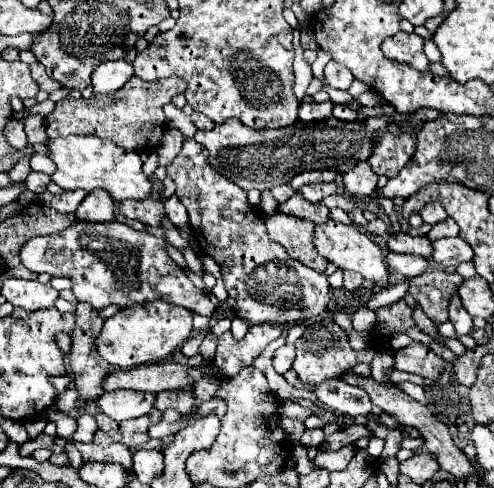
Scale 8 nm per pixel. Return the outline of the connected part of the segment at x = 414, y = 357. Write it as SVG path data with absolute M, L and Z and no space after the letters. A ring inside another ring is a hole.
M414 342L392 354L392 368L402 372L412 372L422 378L438 378L444 370L444 360L438 358L426 344Z

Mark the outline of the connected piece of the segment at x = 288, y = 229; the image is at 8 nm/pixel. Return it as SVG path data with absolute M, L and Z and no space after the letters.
M282 212L268 216L266 218L266 228L268 234L274 242L282 244L286 252L300 260L304 266L316 270L316 272L326 272L326 258L318 254L312 234L314 234L314 224L308 220L300 220L294 216L284 216Z

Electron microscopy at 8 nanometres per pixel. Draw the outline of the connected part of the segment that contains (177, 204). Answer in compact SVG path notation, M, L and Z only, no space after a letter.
M175 194L165 202L165 209L167 217L177 228L191 231L187 210Z

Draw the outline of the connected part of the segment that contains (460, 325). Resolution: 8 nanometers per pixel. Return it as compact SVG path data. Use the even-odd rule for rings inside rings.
M452 296L452 304L450 304L450 322L454 324L454 328L456 328L456 336L458 336L458 338L470 334L472 318L468 316L468 312L464 312L464 308L462 308L458 296Z

